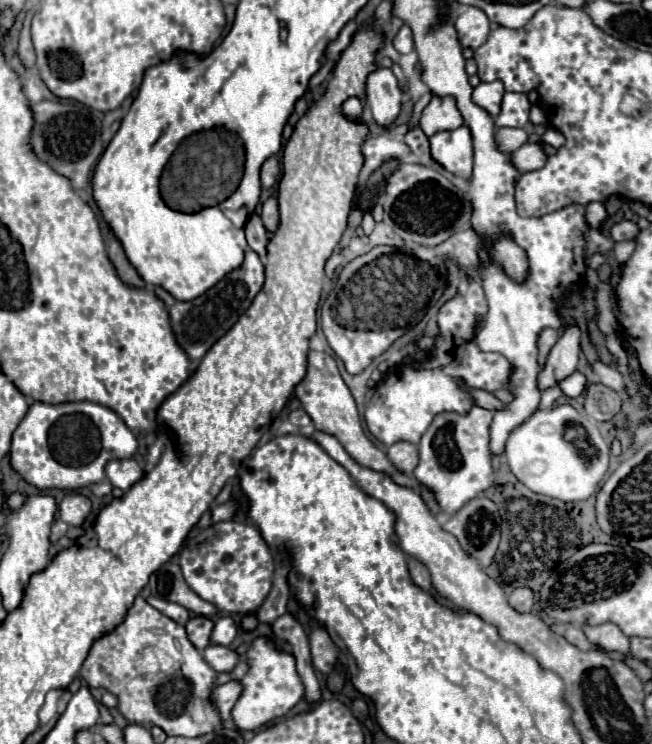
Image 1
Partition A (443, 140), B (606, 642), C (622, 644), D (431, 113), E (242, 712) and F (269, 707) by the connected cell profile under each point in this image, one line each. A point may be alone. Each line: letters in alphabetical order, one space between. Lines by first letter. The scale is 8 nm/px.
A
B C
D
E F

